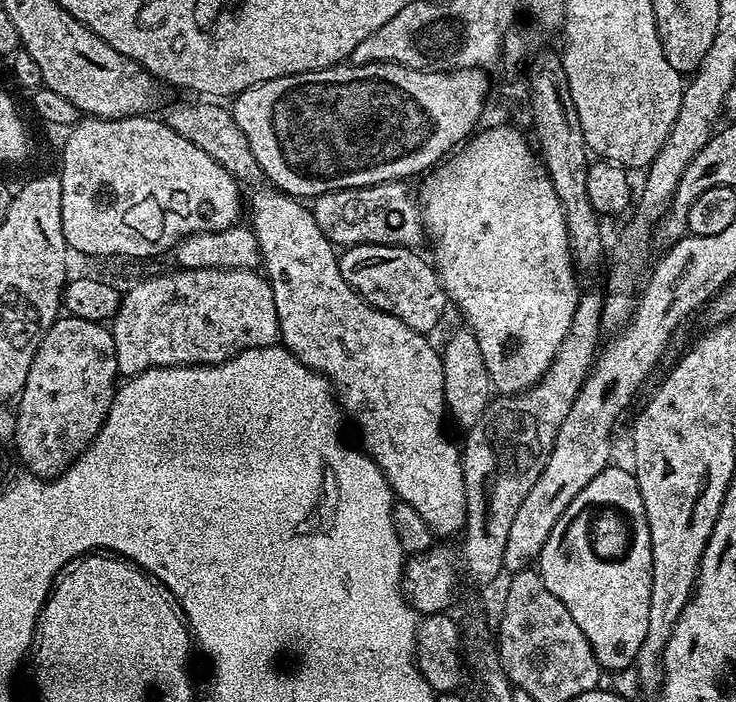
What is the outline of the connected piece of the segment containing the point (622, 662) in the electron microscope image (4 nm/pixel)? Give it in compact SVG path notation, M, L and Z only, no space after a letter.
M604 468L602 474L598 474L598 478L594 478L590 486L566 506L562 518L554 522L554 530L550 530L550 538L546 538L546 546L542 546L538 561L538 571L546 582L546 590L570 610L604 670L631 669L635 665L638 650L646 639L646 622L650 615L650 526L646 522L642 490L638 490L635 475L625 468Z

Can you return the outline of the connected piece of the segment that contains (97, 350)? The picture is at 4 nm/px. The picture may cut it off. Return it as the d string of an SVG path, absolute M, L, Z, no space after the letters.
M67 314L61 315L46 330L38 350L34 354L34 362L30 362L30 374L26 374L24 388L18 397L18 403L14 408L16 417L16 454L21 465L25 464L27 471L31 475L41 478L55 478L61 476L92 444L94 437L100 433L100 427L104 425L104 419L108 417L108 411L112 405L112 393L118 384L118 373L116 371L116 355L114 354L114 338L112 337L111 327L107 323L99 324L90 322L86 318L78 318Z

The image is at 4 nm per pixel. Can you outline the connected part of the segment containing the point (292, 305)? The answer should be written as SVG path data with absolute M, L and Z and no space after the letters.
M264 186L252 196L252 201L247 201L246 208L252 211L252 221L250 227L252 233L256 236L256 244L260 248L260 264L262 265L263 275L266 277L269 286L272 287L274 294L274 306L278 314L278 326L280 327L280 340L283 347L291 350L294 355L300 359L307 368L314 369L328 377L332 391L336 394L336 399L342 409L343 415L348 416L356 423L356 428L360 431L359 443L362 445L363 451L367 452L372 460L382 471L384 477L388 479L388 485L391 486L393 493L403 503L414 506L414 510L418 510L418 514L422 514L422 518L426 522L426 526L430 526L433 537L452 536L463 533L464 525L468 523L468 509L470 507L470 490L464 481L464 461L462 452L459 447L456 448L448 441L448 436L444 433L444 416L446 420L446 409L444 406L444 361L438 348L431 344L429 337L423 332L415 332L410 330L410 326L406 326L406 322L402 322L398 318L394 318L390 314L386 314L382 310L372 308L367 304L358 293L342 278L340 273L340 258L337 249L326 238L326 234L322 234L322 230L318 230L318 222L314 222L314 214L311 207L307 203L301 202L295 196L287 196L284 192L277 192L271 187Z

